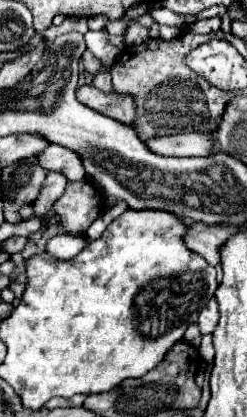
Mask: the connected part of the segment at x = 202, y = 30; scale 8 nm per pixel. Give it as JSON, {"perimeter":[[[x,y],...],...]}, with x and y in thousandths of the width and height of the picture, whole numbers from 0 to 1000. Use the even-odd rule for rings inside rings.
{"perimeter":[[[858,43],[858,48],[810,48],[810,53],[794,53],[794,58],[769,62],[769,72],[802,77],[802,82],[834,82],[842,72],[874,72],[874,67],[891,67],[891,48],[874,53],[874,43]]]}

